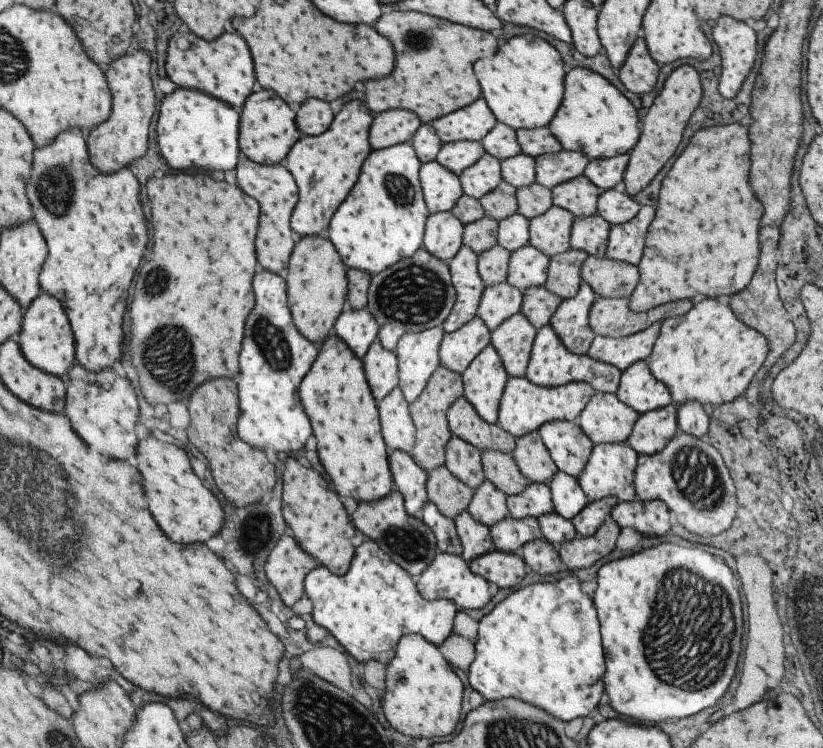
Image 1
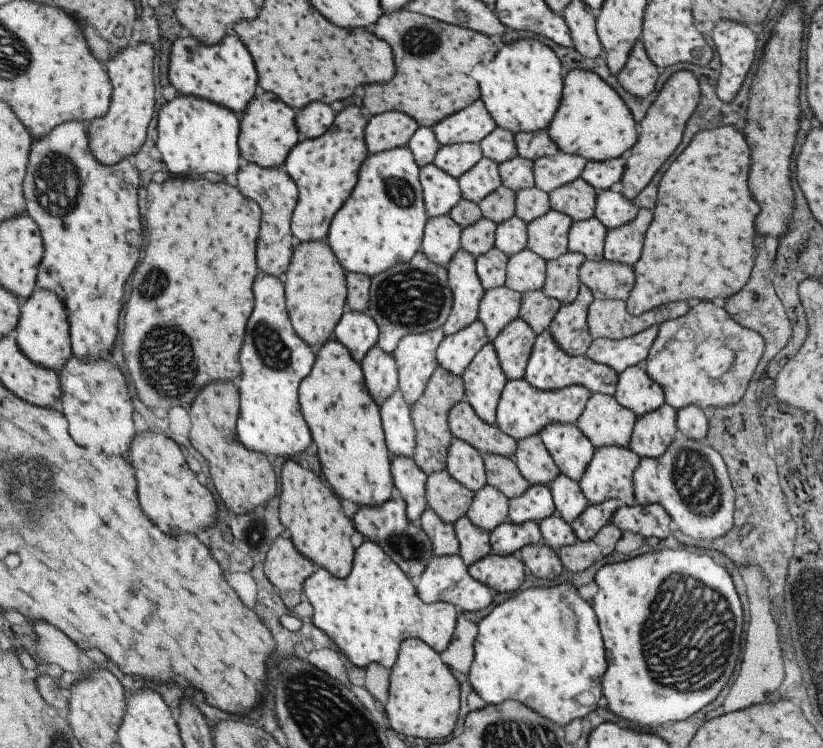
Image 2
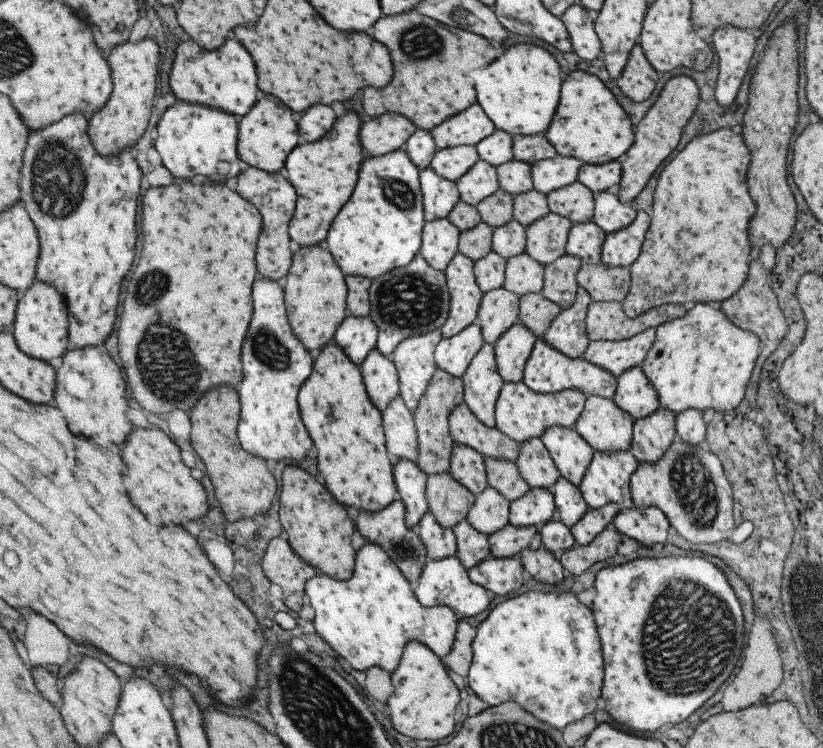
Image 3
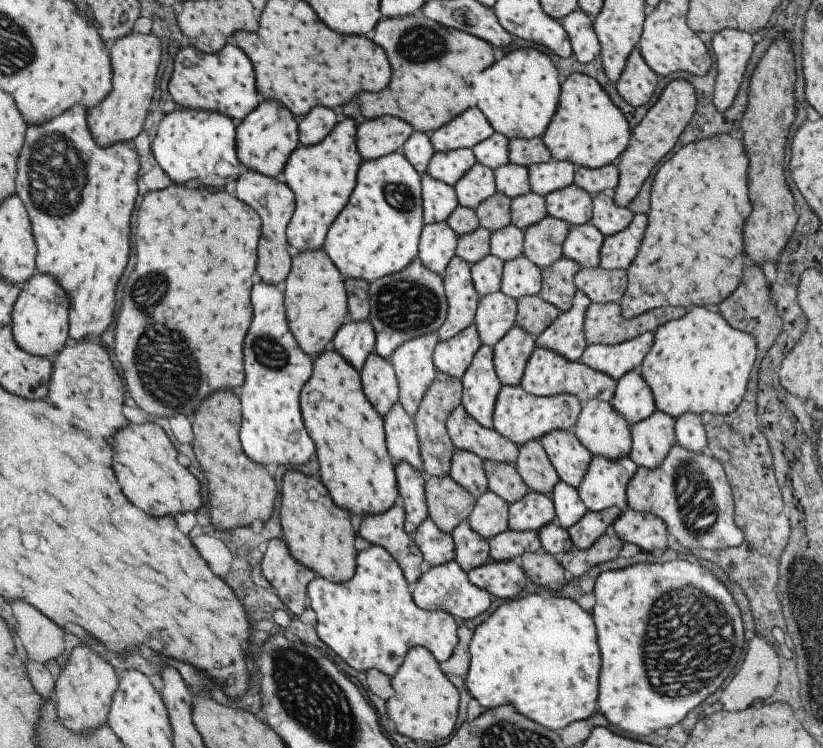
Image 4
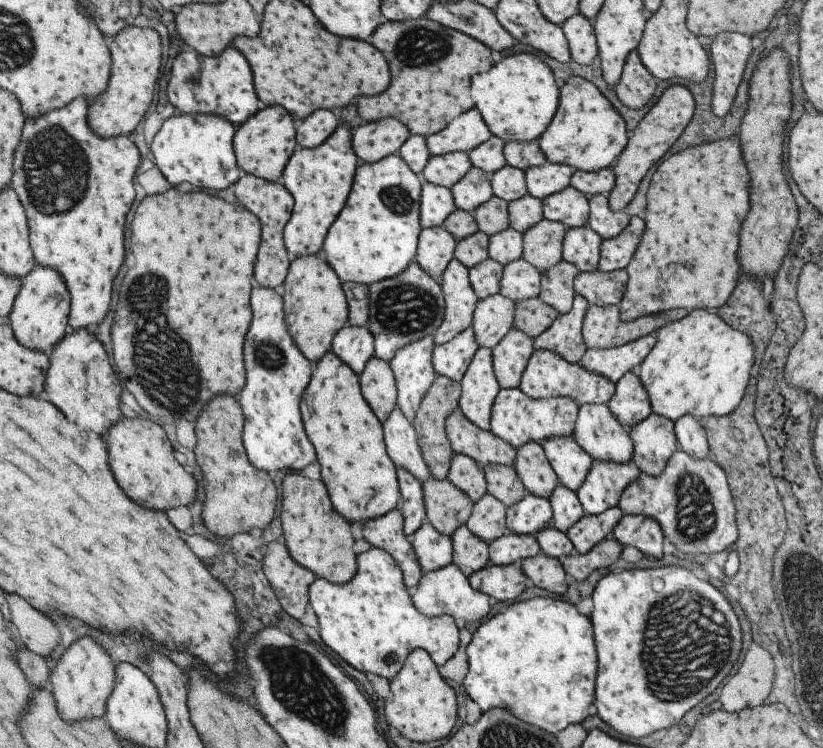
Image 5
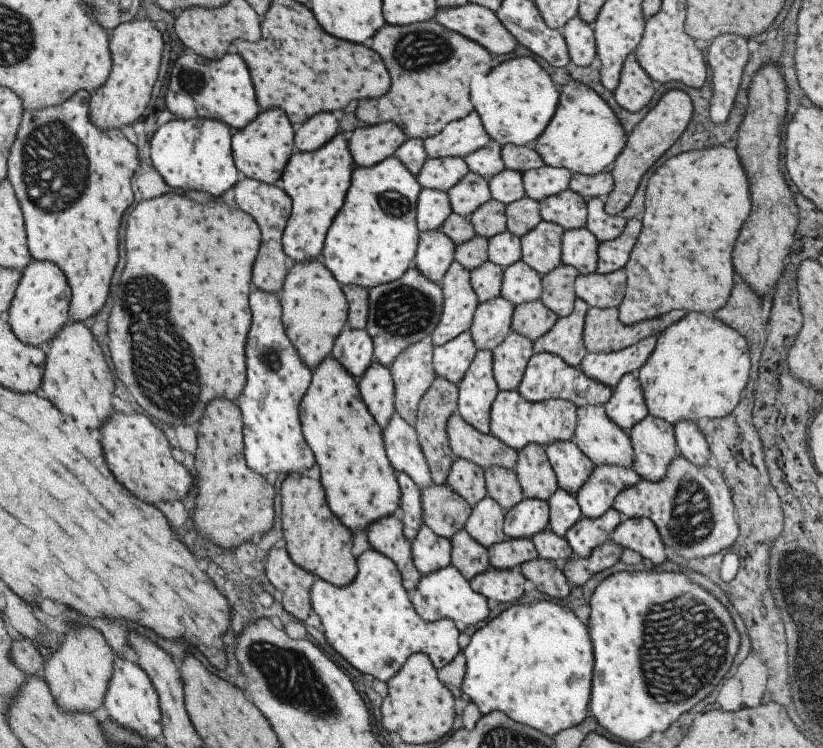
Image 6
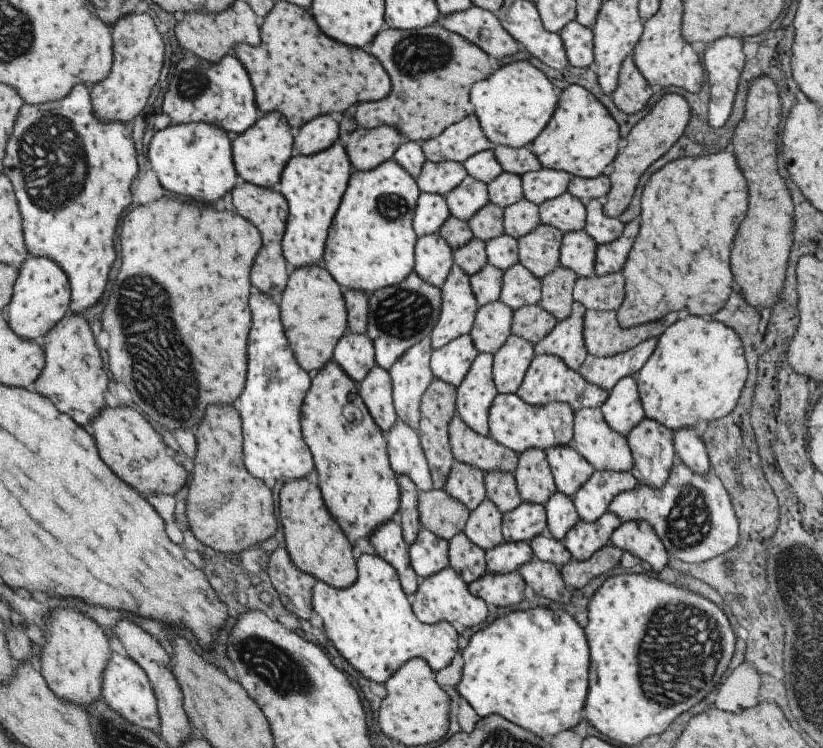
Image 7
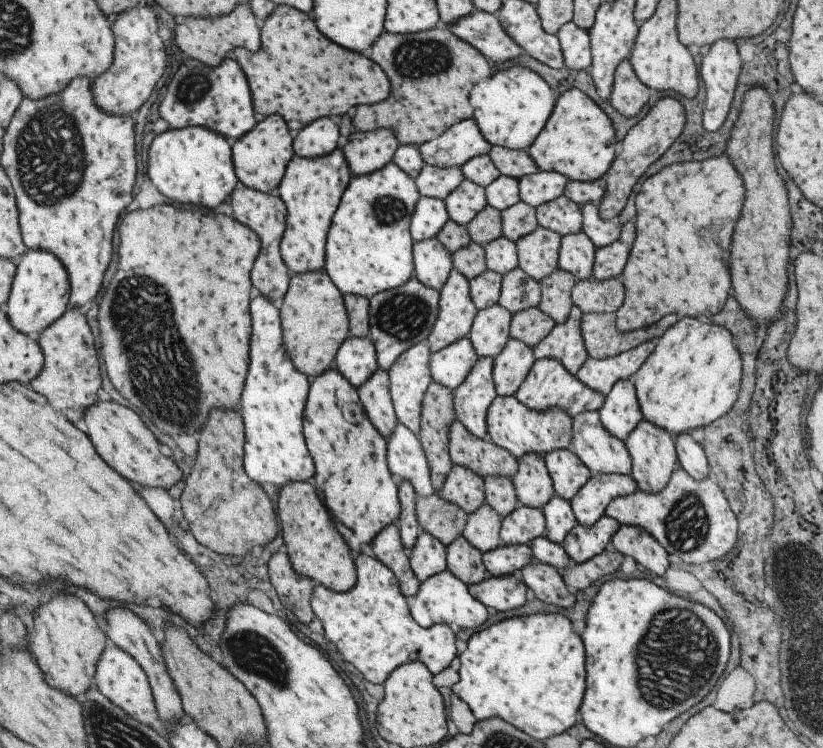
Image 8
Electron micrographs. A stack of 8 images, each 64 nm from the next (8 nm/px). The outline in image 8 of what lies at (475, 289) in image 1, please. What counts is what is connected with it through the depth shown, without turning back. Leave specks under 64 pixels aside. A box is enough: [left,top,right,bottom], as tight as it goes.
[427,268,477,354]

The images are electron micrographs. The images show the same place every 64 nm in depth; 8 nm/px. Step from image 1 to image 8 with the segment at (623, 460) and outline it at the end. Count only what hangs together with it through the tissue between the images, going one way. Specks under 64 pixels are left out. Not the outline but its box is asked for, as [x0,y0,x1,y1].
[569,474,637,526]

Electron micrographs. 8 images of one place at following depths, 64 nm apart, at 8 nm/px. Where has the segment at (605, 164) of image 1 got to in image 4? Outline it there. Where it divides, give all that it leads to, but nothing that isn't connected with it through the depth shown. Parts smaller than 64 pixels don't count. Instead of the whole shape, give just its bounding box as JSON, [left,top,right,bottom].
[572,163,618,196]

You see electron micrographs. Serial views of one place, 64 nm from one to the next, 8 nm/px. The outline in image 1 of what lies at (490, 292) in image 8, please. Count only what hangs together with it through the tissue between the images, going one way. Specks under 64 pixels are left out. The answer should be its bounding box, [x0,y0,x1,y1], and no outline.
[477,245,510,286]

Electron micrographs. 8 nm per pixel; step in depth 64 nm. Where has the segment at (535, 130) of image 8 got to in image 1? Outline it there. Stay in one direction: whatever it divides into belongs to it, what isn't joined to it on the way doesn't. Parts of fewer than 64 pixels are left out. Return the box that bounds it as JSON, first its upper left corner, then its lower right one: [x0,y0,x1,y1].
[473,34,566,130]

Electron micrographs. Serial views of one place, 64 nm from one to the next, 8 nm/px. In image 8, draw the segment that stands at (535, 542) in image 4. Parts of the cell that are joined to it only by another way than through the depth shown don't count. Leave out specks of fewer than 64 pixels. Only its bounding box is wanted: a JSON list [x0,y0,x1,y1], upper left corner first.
[482,545,533,577]

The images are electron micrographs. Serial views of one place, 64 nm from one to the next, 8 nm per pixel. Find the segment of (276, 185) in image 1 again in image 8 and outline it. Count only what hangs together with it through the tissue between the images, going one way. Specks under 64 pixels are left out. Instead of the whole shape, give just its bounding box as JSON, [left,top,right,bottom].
[231,186,288,302]

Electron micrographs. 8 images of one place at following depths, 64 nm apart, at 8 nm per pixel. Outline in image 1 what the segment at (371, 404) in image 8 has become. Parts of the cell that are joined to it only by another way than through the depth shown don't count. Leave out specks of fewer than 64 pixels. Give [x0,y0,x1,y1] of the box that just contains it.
[361,339,398,402]

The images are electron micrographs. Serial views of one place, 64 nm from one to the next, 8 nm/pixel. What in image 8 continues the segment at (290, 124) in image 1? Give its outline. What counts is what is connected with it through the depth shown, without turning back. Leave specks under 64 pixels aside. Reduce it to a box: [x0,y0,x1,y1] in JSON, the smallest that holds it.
[230,114,294,193]

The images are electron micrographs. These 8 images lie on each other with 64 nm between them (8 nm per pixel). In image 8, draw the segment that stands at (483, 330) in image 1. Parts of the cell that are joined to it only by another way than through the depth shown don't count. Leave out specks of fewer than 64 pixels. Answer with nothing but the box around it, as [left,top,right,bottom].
[429,337,478,391]

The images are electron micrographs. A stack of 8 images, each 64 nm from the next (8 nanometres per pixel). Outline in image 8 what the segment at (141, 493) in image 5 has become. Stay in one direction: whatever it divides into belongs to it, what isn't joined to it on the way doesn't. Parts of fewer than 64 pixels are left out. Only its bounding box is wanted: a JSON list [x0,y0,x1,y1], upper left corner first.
[81,401,183,491]

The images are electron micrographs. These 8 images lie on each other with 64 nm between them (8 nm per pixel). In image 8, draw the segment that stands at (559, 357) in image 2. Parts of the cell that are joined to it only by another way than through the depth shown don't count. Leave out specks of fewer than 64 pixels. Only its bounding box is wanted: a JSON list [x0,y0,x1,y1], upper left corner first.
[514,358,604,418]

